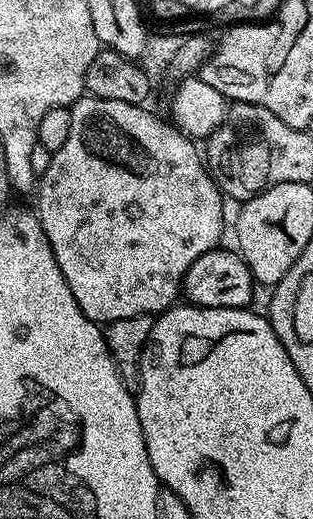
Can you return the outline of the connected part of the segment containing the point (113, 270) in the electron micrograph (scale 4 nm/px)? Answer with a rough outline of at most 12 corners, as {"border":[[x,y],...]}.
{"border":[[80,96],[37,215],[85,318],[155,316],[225,197],[150,107]]}

